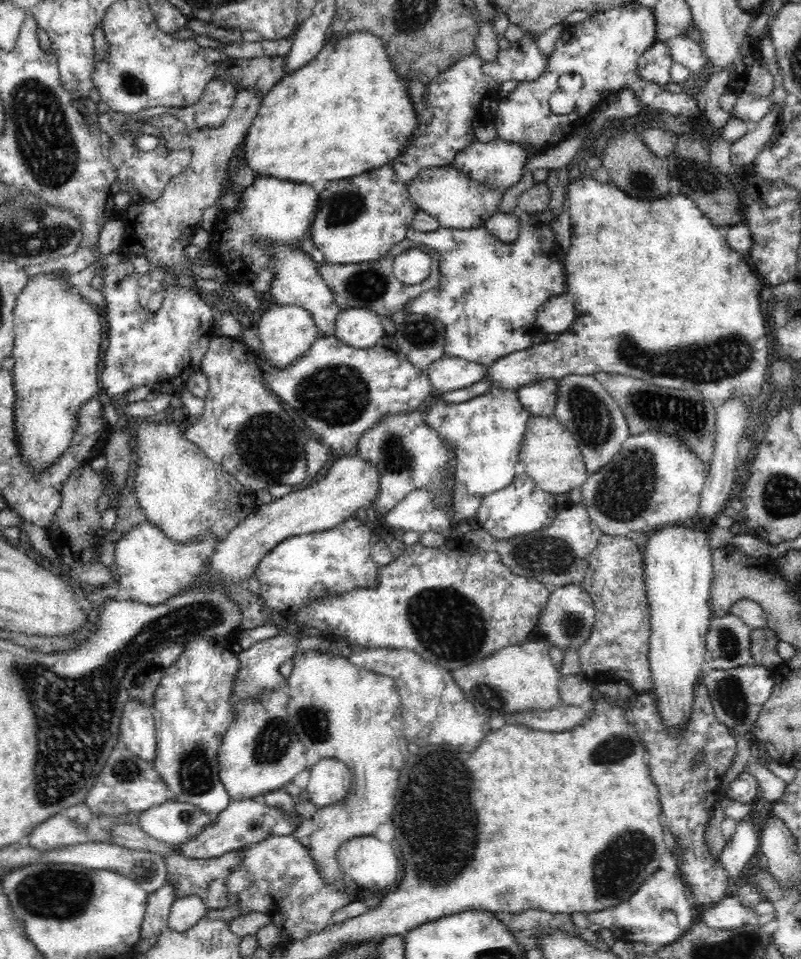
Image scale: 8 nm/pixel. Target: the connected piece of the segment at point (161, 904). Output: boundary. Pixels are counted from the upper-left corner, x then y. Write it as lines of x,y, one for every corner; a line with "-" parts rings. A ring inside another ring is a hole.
165,882
162,884
159,890
149,894
147,897
147,907
145,910
144,920
141,924
141,938
158,934
158,932
167,926
167,920
169,917
169,912
171,911
172,903
176,900
176,890
177,888
175,888
175,884
171,884
171,882

